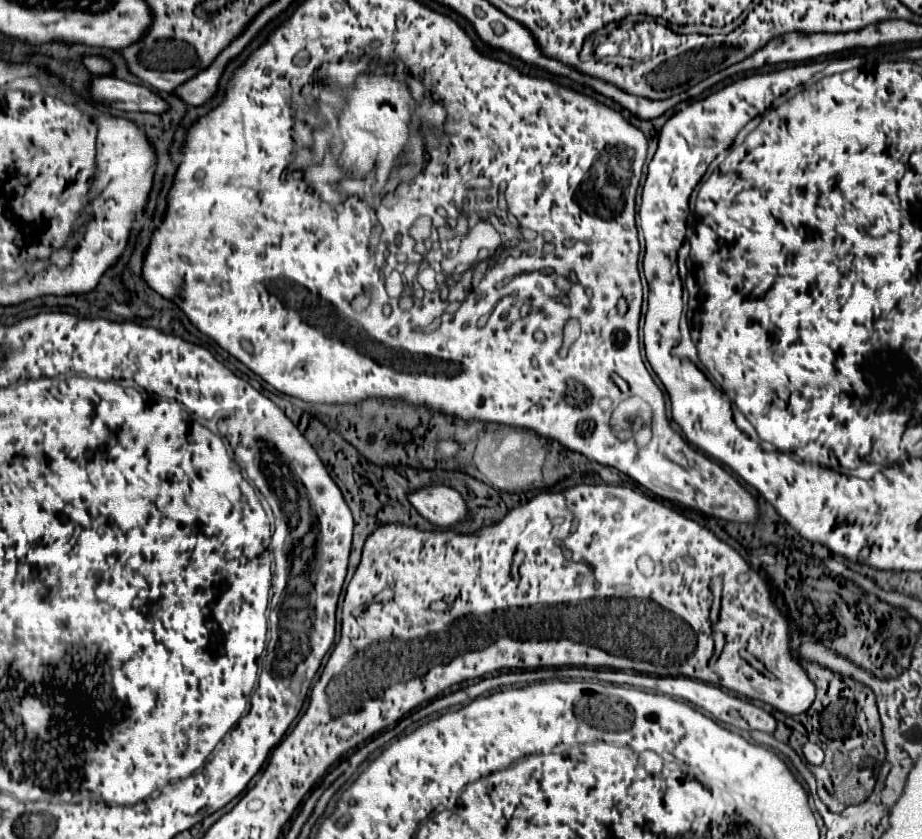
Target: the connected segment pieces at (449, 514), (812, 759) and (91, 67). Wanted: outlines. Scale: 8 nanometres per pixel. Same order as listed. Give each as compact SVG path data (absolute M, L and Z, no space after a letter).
M425 486L407 494L417 512L441 528L449 528L459 520L465 520L467 506L461 494L449 486Z
M807 742L807 744L803 746L803 756L807 758L807 762L809 762L809 764L821 764L825 754L823 754L823 750L821 750L817 744Z
M91 56L91 58L85 58L83 60L83 64L87 66L87 70L91 72L91 74L111 74L111 64L105 60L105 58L99 58L99 56Z

